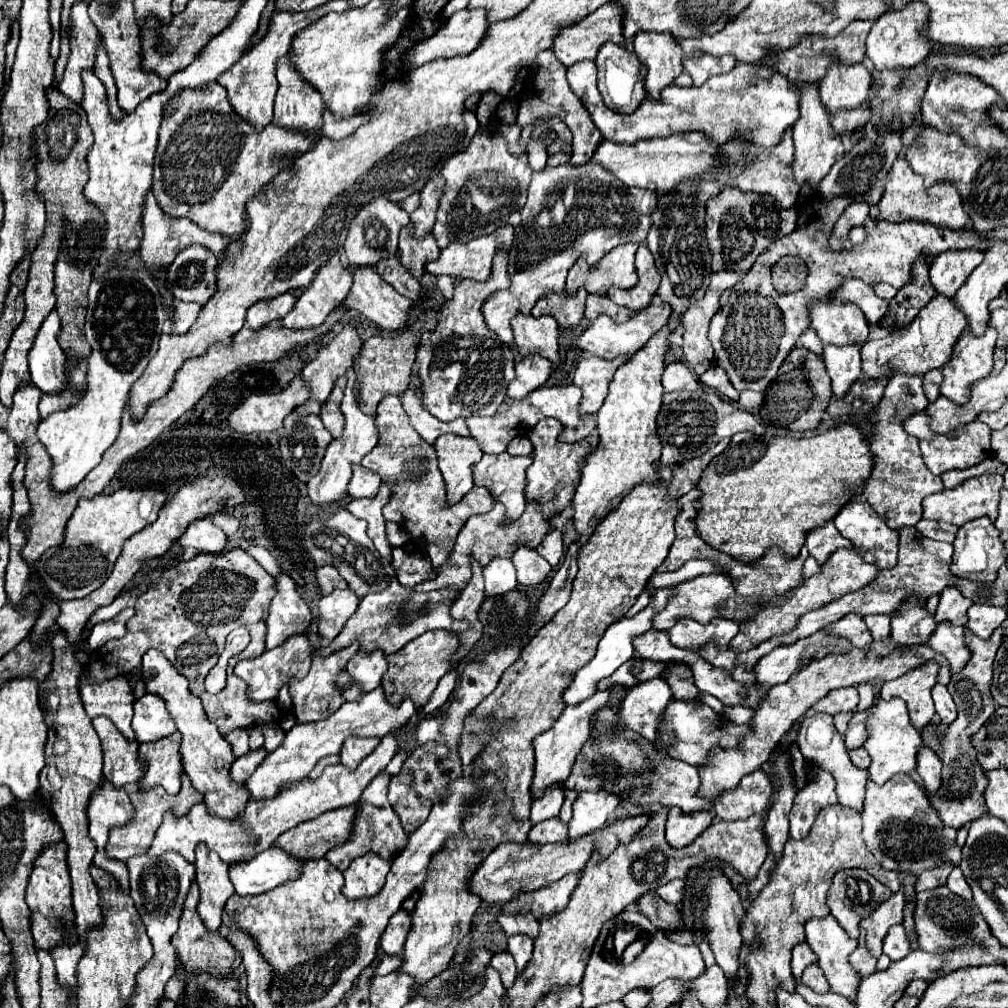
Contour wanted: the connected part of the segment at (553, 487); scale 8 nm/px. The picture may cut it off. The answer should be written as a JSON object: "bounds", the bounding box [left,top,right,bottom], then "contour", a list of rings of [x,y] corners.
{"bounds":[526,417,598,520],"contour":[[[546,417],[546,419],[538,421],[528,431],[528,439],[534,445],[534,453],[532,453],[534,463],[526,469],[526,481],[528,481],[526,483],[526,499],[542,501],[544,518],[550,520],[562,513],[571,503],[575,491],[574,483],[578,484],[579,481],[582,459],[596,447],[594,443],[598,443],[596,433],[580,439],[578,443],[562,443],[558,439],[560,433],[562,433],[562,425],[554,417]]]}

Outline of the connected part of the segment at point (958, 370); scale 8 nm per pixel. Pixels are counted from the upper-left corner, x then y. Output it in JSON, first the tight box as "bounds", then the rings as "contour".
{"bounds":[940,325,998,405],"contour":[[[988,325],[984,335],[964,333],[954,345],[952,359],[942,367],[944,383],[940,393],[950,401],[964,405],[970,395],[970,385],[992,371],[992,353],[996,347],[998,333]]]}

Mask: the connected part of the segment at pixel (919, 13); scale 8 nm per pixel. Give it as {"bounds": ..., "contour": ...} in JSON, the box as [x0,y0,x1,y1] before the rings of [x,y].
{"bounds":[866,1,930,71],"contour":[[[914,1],[898,11],[886,11],[884,15],[880,15],[880,19],[872,23],[872,31],[866,39],[866,55],[872,59],[878,71],[894,69],[894,67],[910,69],[926,59],[926,55],[930,53],[930,39],[926,39],[928,13],[930,9],[926,7],[926,3]]]}

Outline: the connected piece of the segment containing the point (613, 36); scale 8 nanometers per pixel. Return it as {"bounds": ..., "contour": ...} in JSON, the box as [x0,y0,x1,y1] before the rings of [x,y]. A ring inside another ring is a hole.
{"bounds":[552,1,624,65],"contour":[[[614,1],[604,3],[594,13],[586,15],[584,19],[580,19],[578,23],[572,23],[568,27],[558,27],[552,51],[554,51],[554,55],[558,57],[560,63],[574,65],[574,63],[584,61],[584,59],[594,61],[600,45],[606,43],[606,41],[614,41],[614,43],[624,45],[624,37],[622,37],[622,7],[618,3],[614,3]]]}

